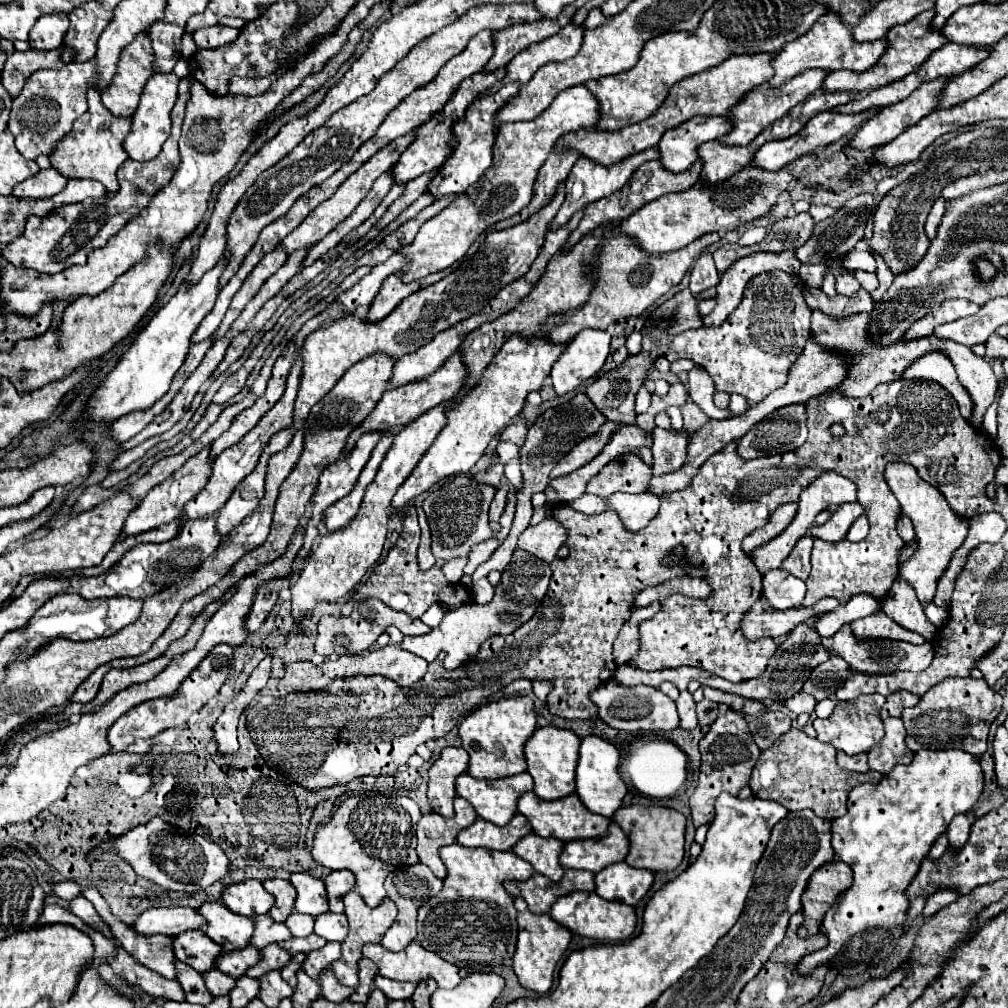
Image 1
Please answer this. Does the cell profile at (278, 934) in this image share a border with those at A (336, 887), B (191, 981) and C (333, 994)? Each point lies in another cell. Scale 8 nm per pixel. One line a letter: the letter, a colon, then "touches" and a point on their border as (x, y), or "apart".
A: apart
B: apart
C: apart

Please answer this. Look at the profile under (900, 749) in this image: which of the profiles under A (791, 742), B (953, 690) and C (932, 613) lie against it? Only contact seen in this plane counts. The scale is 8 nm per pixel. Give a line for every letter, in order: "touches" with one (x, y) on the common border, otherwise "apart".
A: touches (877, 771)
B: touches (905, 735)
C: apart

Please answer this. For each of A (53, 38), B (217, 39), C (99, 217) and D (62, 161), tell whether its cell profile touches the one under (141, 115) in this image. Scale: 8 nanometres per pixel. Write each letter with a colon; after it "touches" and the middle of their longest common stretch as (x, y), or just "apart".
A: apart
B: apart
C: touches (171, 125)
D: touches (126, 137)

